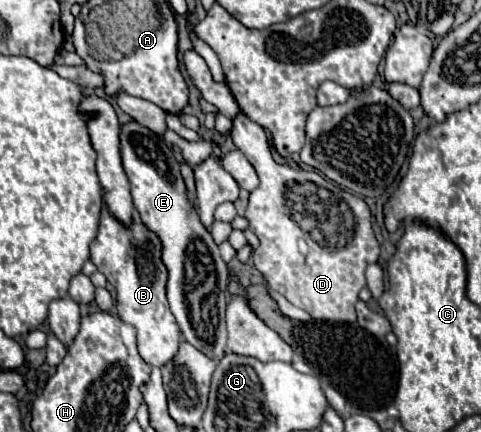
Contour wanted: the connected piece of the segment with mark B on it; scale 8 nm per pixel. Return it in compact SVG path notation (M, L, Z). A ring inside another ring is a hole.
M102 205L98 235L90 245L90 261L106 275L108 283L114 285L118 315L124 323L136 327L138 351L142 359L156 367L168 363L174 357L174 351L178 351L180 331L166 299L168 269L162 261L160 237L138 221L124 225L108 211L106 205Z

